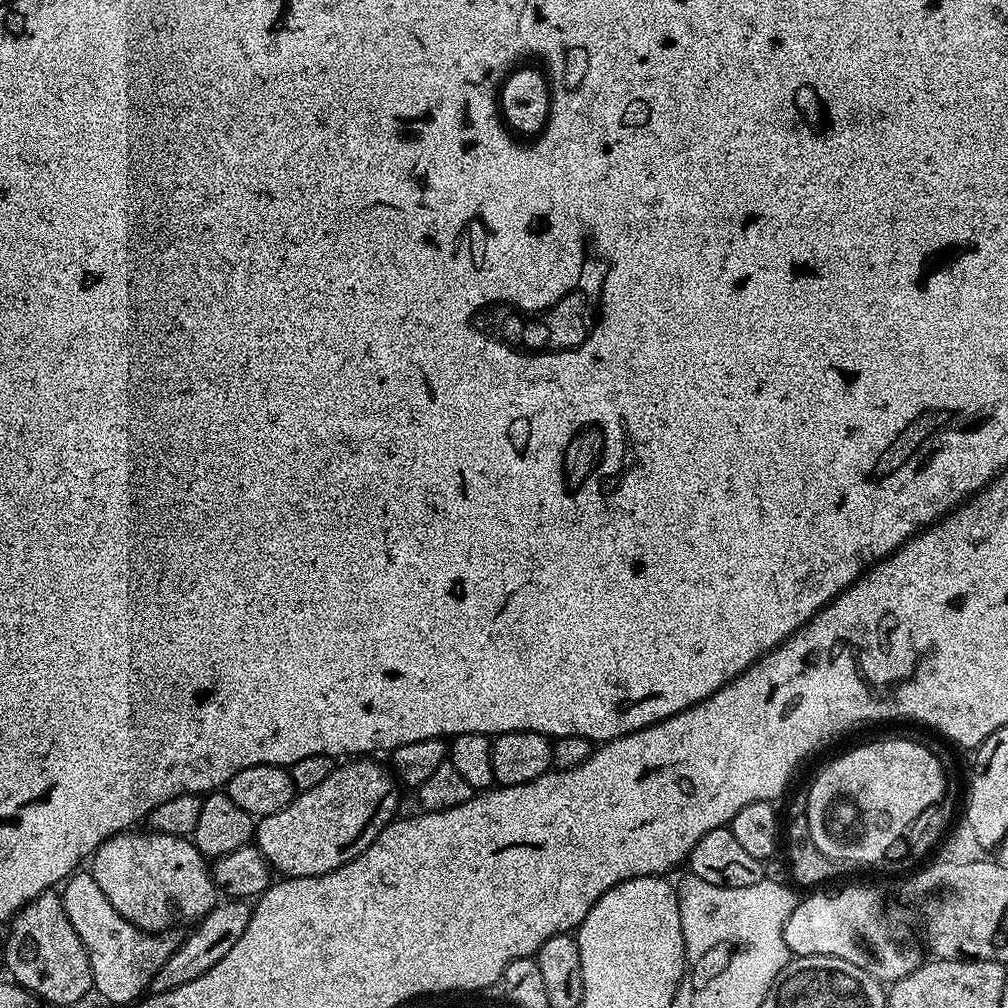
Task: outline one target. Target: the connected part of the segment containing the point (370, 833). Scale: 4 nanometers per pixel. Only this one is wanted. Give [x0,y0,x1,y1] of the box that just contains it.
[254,758,401,877]

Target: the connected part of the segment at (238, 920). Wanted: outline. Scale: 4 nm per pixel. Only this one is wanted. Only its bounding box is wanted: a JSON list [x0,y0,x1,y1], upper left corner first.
[150,899,252,991]

